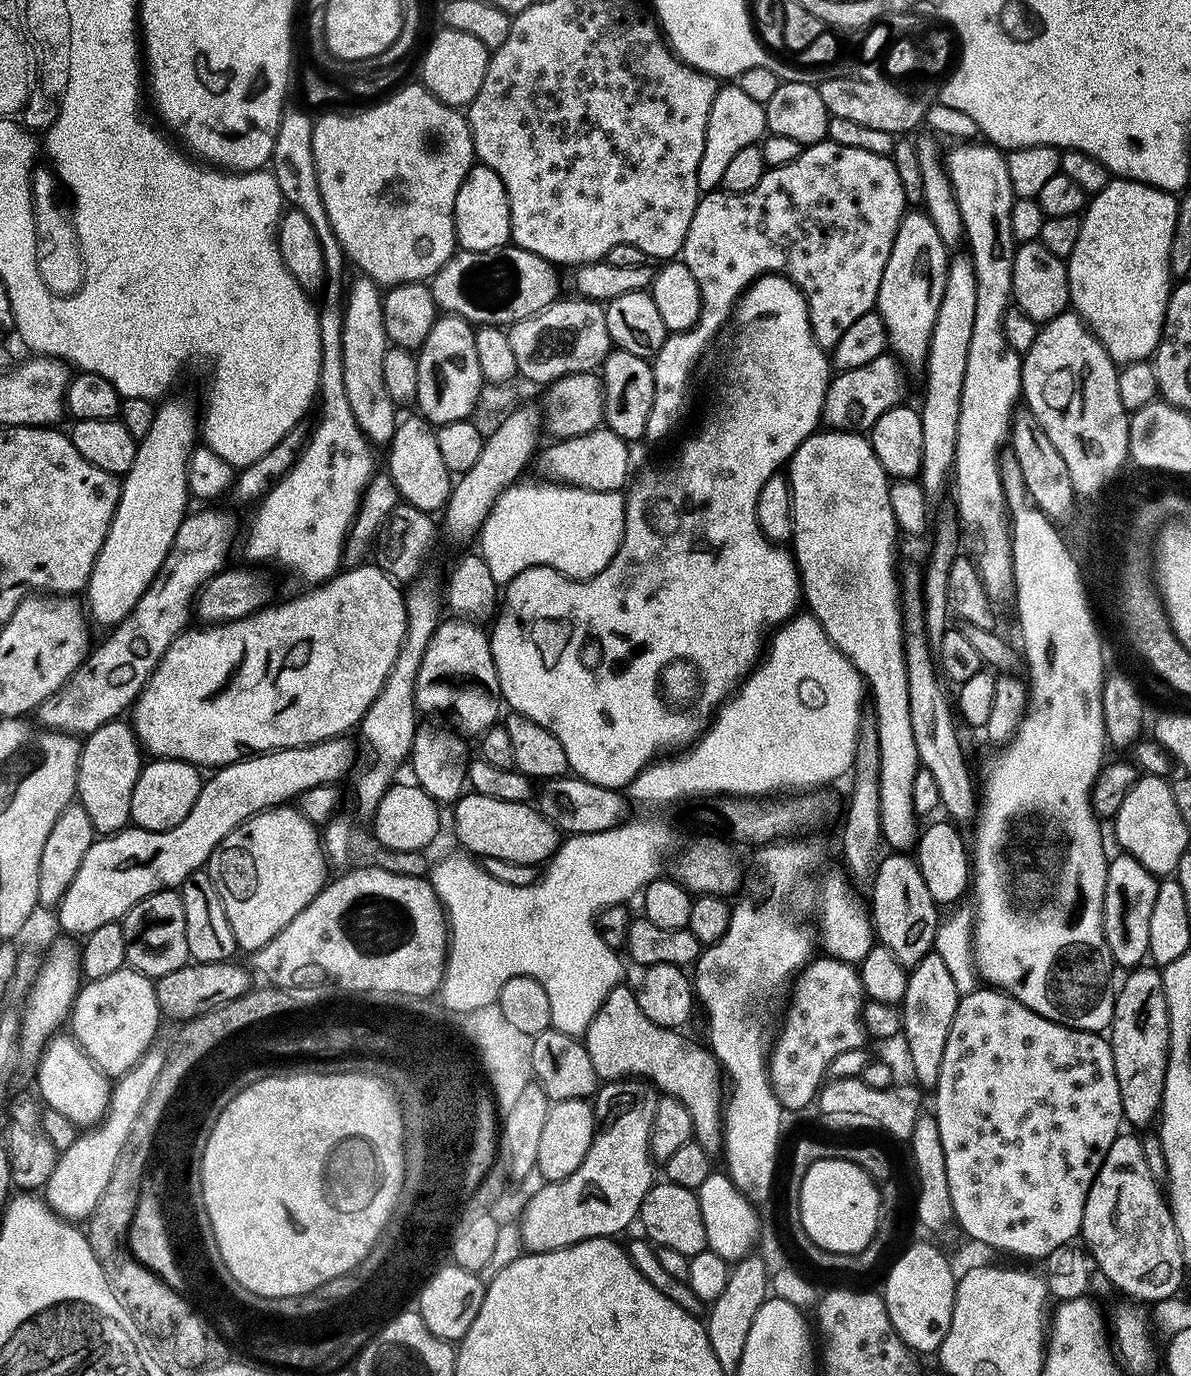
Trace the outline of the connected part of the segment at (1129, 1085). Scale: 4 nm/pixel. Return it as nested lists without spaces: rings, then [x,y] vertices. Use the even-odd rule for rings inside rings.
[[[1146,967],[1132,968],[1125,975],[1128,977],[1125,978],[1124,985],[1119,985],[1110,1029],[1114,1074],[1118,1078],[1118,1094],[1122,1094],[1124,1119],[1136,1128],[1146,1127],[1160,1115],[1171,1036],[1163,978],[1155,967]]]

